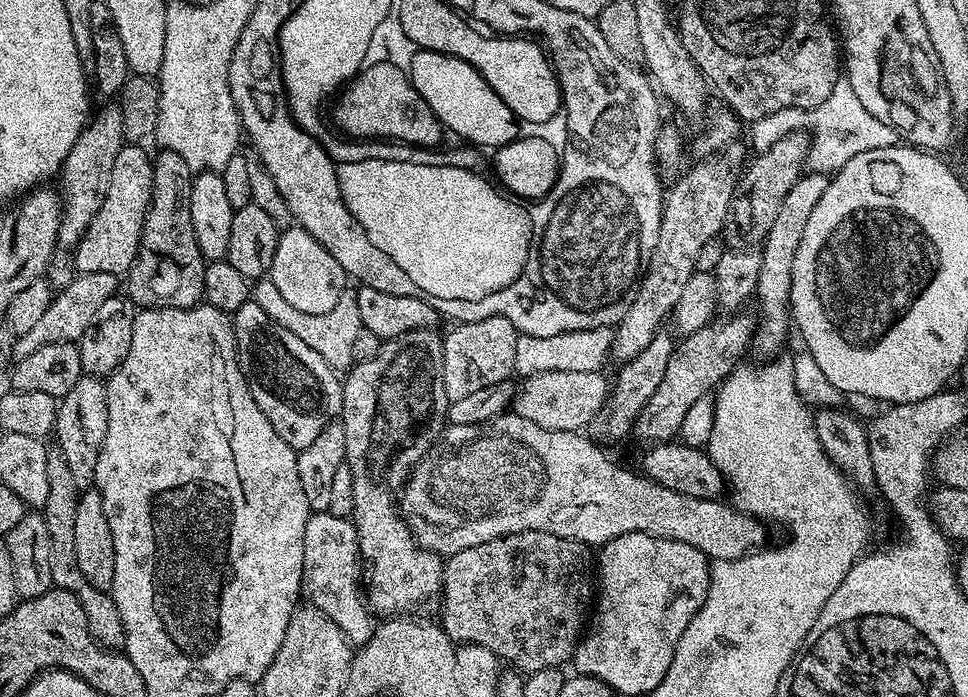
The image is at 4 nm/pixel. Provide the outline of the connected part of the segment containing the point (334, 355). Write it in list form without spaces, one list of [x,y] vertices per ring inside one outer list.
[[[261,278],[255,281],[252,290],[252,300],[259,311],[266,313],[278,326],[286,326],[290,334],[295,334],[310,346],[310,350],[318,350],[322,358],[330,367],[337,370],[347,370],[352,367],[354,361],[351,350],[353,349],[354,338],[357,337],[360,328],[362,328],[362,318],[358,314],[358,302],[351,291],[345,290],[338,298],[337,304],[326,310],[326,314],[305,314],[303,310],[298,310],[282,298],[278,291],[278,286],[274,286],[271,278]]]

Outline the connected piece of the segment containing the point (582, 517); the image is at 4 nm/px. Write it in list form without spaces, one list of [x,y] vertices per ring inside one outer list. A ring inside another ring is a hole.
[[[501,414],[476,425],[449,423],[438,446],[433,446],[412,469],[398,508],[416,543],[441,558],[451,556],[454,550],[478,546],[515,532],[549,532],[589,546],[603,546],[622,534],[641,532],[686,542],[686,546],[702,550],[712,562],[737,560],[765,547],[765,525],[757,517],[739,512],[731,503],[690,498],[643,475],[635,476],[630,469],[619,468],[604,452],[607,451],[601,445],[580,432],[546,430],[515,414]]]

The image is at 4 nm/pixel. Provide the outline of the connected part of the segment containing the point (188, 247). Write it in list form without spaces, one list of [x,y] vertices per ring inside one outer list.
[[[174,150],[157,153],[152,161],[152,197],[148,213],[144,215],[140,249],[126,274],[126,296],[140,310],[195,308],[204,300],[206,261],[194,238],[194,222],[190,222],[190,186],[194,173]]]

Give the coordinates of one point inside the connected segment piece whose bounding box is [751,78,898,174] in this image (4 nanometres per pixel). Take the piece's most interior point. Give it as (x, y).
(840, 127)

